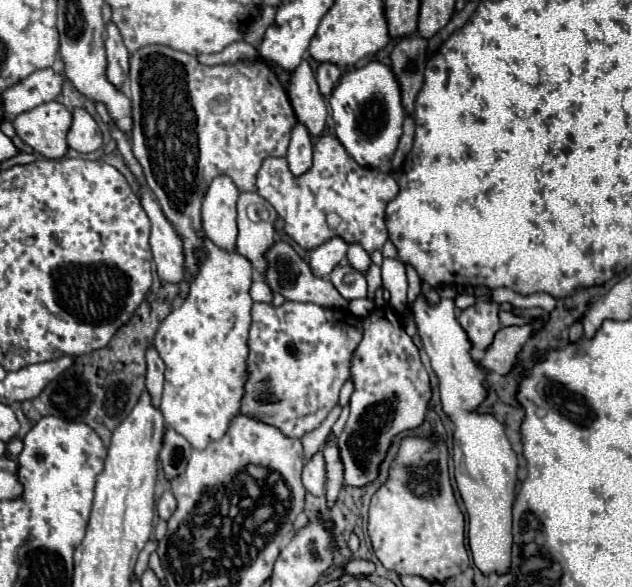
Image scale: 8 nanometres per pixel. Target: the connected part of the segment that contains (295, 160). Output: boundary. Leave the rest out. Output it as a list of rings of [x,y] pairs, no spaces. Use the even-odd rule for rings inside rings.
[[[296,122],[296,126],[292,128],[286,158],[292,166],[292,174],[302,174],[312,164],[312,138],[302,122]]]

